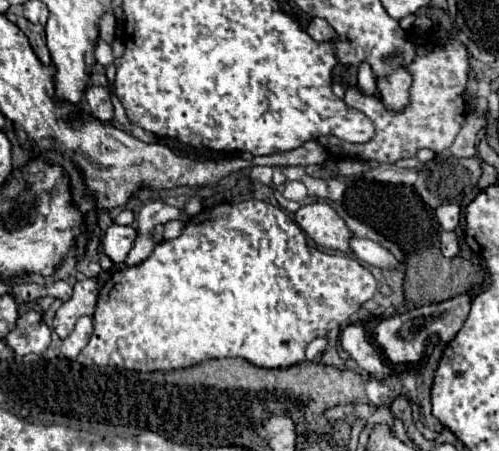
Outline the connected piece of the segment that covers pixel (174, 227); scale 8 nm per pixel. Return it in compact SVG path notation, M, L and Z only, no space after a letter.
M172 220L172 222L166 222L164 224L164 238L170 240L170 238L178 238L182 234L182 228L184 224L178 222L178 220Z

